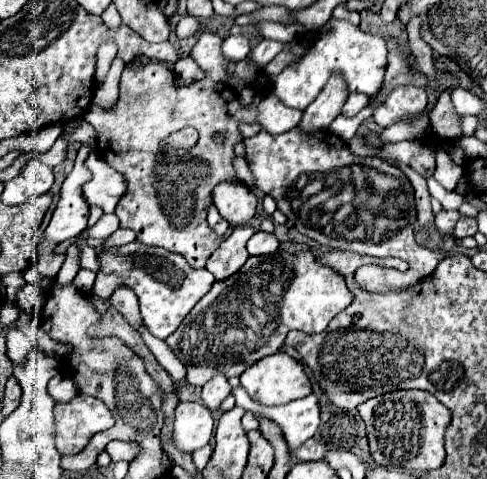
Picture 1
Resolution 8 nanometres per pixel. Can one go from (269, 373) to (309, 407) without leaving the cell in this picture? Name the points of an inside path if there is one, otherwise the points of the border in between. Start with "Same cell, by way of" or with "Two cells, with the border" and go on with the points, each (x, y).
Two cells, with the border (241, 385), (249, 394), (250, 399), (263, 406), (288, 404), (293, 400), (310, 396), (313, 393)

